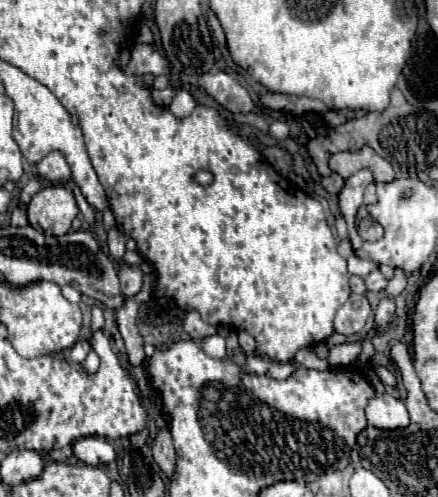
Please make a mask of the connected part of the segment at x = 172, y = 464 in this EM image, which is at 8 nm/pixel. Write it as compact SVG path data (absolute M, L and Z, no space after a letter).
M160 431L156 435L156 439L152 443L152 455L154 455L154 461L158 463L158 467L162 469L164 477L172 479L174 471L176 471L176 451L172 447L172 439L170 439L168 431Z

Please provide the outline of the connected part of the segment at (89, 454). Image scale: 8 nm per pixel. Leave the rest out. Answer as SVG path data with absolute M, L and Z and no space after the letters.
M82 437L72 443L74 455L88 465L104 465L114 459L114 447L100 437Z

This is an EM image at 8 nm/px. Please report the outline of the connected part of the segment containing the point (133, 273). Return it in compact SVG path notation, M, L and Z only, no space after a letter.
M120 265L120 283L122 283L122 291L126 297L134 297L140 289L142 289L142 271L136 265Z

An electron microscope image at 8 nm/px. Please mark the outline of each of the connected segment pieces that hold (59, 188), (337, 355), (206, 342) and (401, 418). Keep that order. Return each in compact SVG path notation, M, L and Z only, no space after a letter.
M62 183L40 189L28 203L30 225L52 235L70 231L72 219L78 215L78 205L72 189Z
M352 343L352 345L332 345L330 347L330 355L328 355L328 361L330 361L330 367L346 367L350 365L360 353L360 345L358 343Z
M208 335L208 337L200 339L200 347L208 357L222 359L226 355L226 341L220 335Z
M388 393L376 395L366 405L366 419L368 419L368 425L374 425L378 429L400 429L410 423L408 411L402 399L396 399Z

